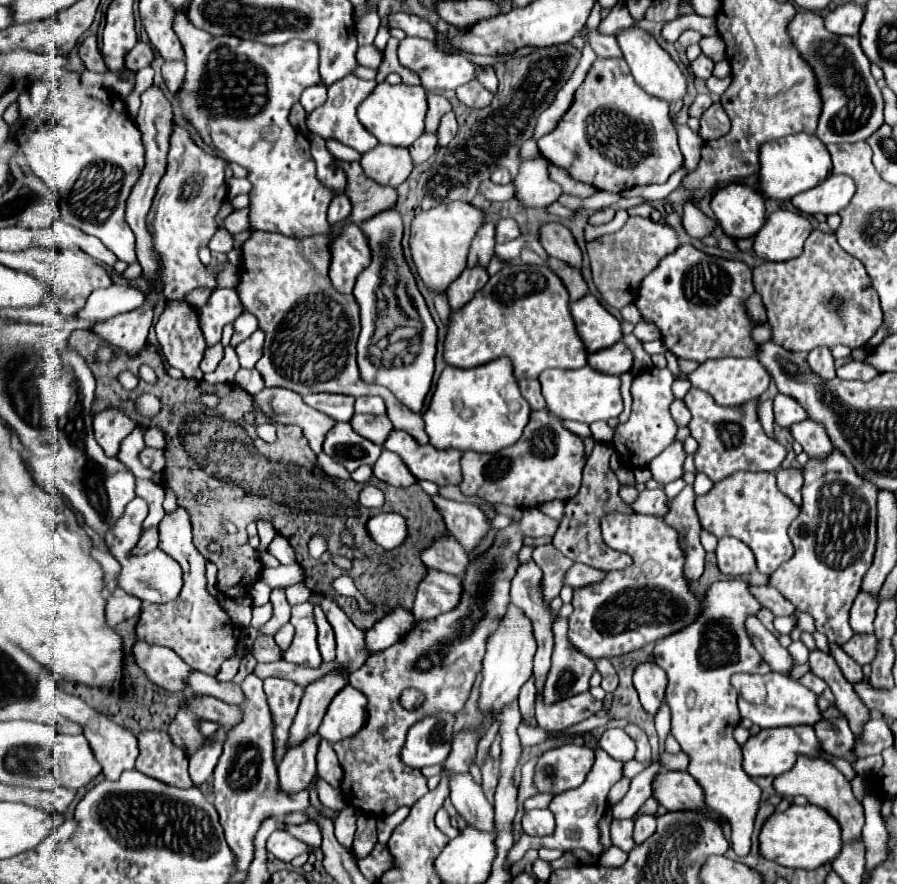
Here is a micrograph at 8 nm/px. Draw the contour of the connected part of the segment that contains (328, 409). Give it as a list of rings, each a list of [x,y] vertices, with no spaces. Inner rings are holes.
[[[308,394],[304,396],[304,402],[324,414],[328,414],[332,420],[348,422],[354,414],[354,398],[352,396],[340,396],[340,394]]]

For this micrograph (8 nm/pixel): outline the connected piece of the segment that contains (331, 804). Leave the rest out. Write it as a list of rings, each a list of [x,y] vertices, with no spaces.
[[[318,780],[318,796],[320,796],[320,802],[324,806],[328,806],[330,810],[334,812],[340,812],[346,804],[344,804],[344,798],[340,796],[340,790],[332,788],[328,782],[324,780]]]

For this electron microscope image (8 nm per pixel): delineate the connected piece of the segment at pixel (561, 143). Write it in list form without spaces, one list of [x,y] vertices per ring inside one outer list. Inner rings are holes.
[[[622,58],[616,60],[596,60],[582,82],[582,86],[574,94],[574,102],[568,112],[558,122],[556,130],[548,136],[540,138],[540,154],[548,158],[554,166],[564,168],[574,180],[592,184],[598,190],[622,192],[638,184],[664,184],[672,172],[676,172],[684,158],[678,148],[678,134],[670,122],[668,102],[648,96],[630,74],[628,64]]]

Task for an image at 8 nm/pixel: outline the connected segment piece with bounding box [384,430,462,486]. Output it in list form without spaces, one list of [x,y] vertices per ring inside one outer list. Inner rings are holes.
[[[392,430],[388,440],[384,442],[384,448],[398,454],[408,470],[420,478],[430,480],[438,486],[446,484],[460,484],[460,456],[462,452],[456,448],[438,450],[432,444],[418,444],[408,432]]]

